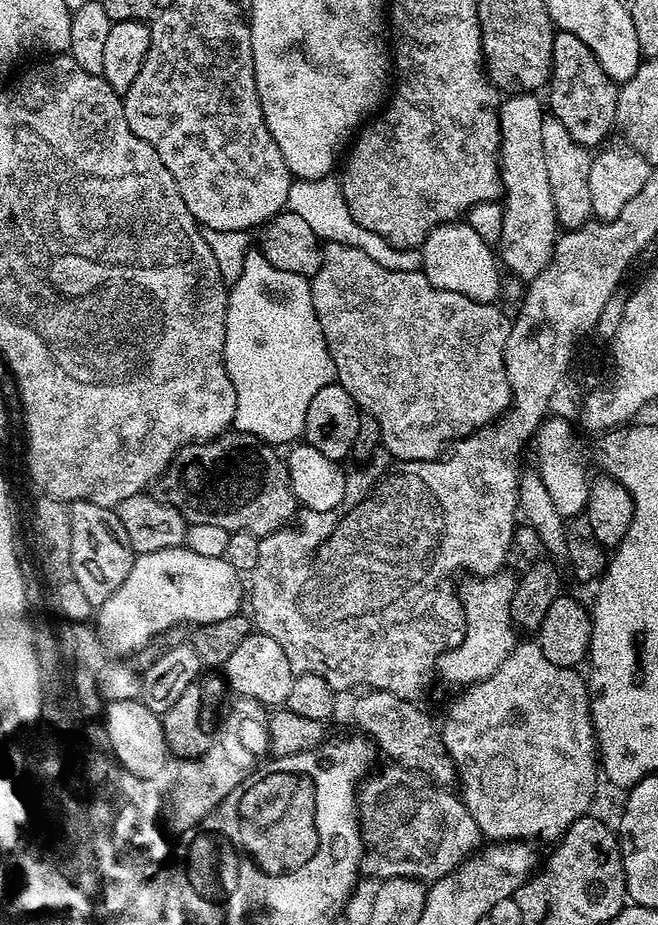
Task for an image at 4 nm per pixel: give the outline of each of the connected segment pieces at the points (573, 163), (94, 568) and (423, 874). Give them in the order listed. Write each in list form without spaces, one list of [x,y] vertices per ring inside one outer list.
[[[545,115],[542,122],[542,154],[546,156],[546,174],[550,177],[550,194],[554,194],[554,206],[559,227],[564,230],[581,228],[593,219],[590,206],[590,166],[593,153],[583,148],[558,122],[554,115]]]
[[[73,500],[69,507],[69,514],[72,519],[70,522],[72,578],[82,586],[83,593],[92,605],[105,604],[110,594],[114,594],[114,590],[118,590],[118,586],[126,582],[126,574],[130,574],[134,553],[110,523],[114,516],[113,509],[104,508],[89,500]]]
[[[401,766],[384,768],[358,788],[358,819],[364,846],[362,872],[383,881],[404,876],[421,882],[440,880],[481,847],[480,827],[474,822],[463,799],[453,791],[432,783],[428,777]]]

